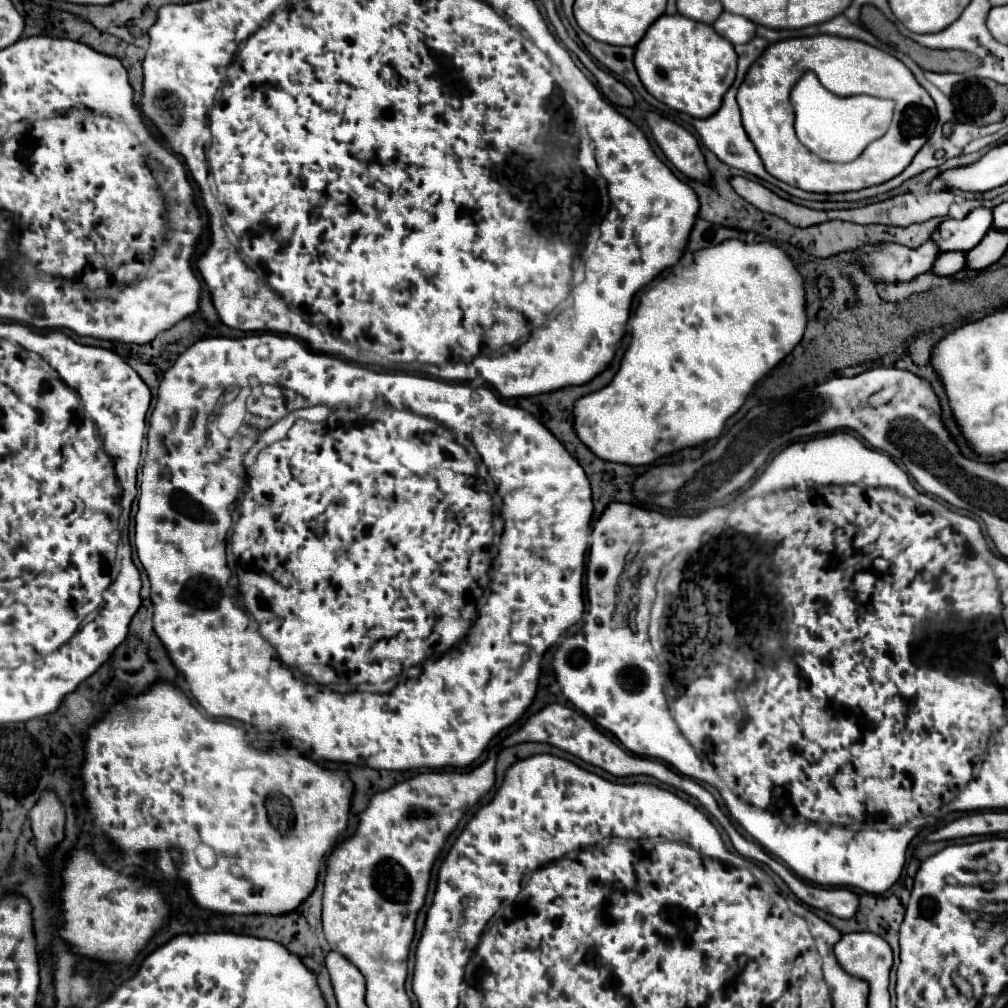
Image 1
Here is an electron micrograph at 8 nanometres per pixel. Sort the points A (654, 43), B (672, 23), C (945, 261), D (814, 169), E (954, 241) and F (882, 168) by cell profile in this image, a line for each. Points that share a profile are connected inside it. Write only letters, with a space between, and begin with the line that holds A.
A B
C
D F
E

